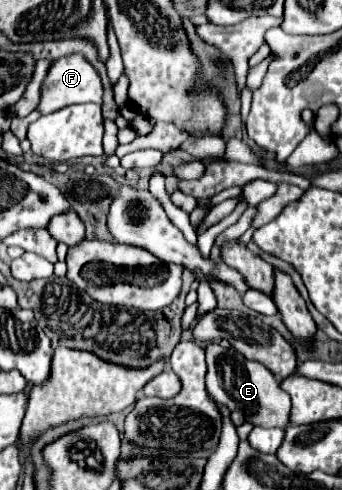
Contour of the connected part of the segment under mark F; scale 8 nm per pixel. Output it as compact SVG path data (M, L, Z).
M71 54L51 62L51 68L47 70L47 76L41 84L41 98L37 104L37 112L51 114L59 108L65 108L71 104L83 104L83 102L101 104L101 98L103 98L103 86L95 68L81 54Z

